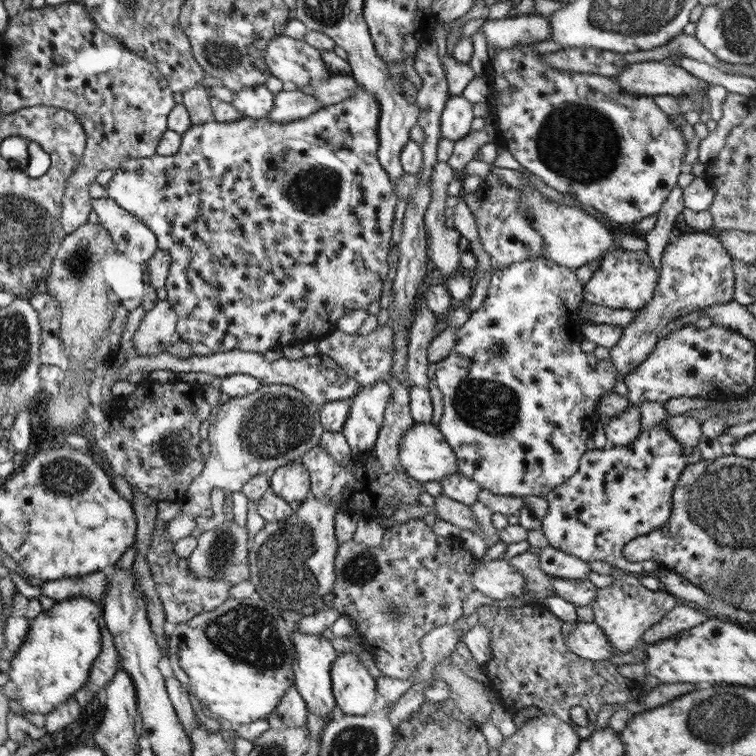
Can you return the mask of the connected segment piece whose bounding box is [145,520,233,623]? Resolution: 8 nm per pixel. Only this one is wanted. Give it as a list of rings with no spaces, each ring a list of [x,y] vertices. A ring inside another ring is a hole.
[[[163,520],[155,521],[145,558],[154,582],[157,598],[163,607],[165,621],[182,623],[189,621],[196,614],[213,610],[225,602],[228,597],[228,590],[233,584],[225,581],[213,581],[205,576],[195,576],[188,569],[188,559],[181,558],[173,552],[174,542],[162,539],[165,525]]]

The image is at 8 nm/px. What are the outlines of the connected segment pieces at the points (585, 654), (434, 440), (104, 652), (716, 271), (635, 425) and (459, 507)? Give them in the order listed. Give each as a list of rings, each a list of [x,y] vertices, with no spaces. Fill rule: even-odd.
[[[575,621],[563,644],[569,652],[584,660],[603,661],[619,653],[611,648],[603,631],[593,622]]]
[[[414,423],[414,425],[405,431],[397,445],[398,459],[404,473],[417,482],[440,482],[442,478],[458,472],[457,460],[451,452],[449,444],[443,438],[440,430],[435,425],[429,423]]]
[[[104,626],[99,627],[101,648],[98,656],[93,660],[87,674],[87,681],[75,694],[77,705],[82,709],[93,697],[101,696],[103,687],[113,679],[118,667],[119,657],[117,649],[113,647],[113,638]]]
[[[703,231],[685,234],[678,238],[671,237],[670,241],[667,242],[667,246],[663,249],[659,262],[660,270],[658,271],[658,279],[652,298],[639,309],[637,316],[633,317],[632,321],[622,328],[621,336],[610,348],[609,358],[621,378],[645,360],[649,352],[653,350],[658,334],[660,334],[668,322],[694,311],[705,310],[711,306],[733,301],[734,276],[732,273],[731,258],[725,248],[721,246],[717,237],[709,236],[709,234]]]
[[[629,404],[621,414],[602,424],[608,445],[625,447],[639,434],[639,407]]]
[[[442,493],[433,499],[434,506],[432,510],[437,511],[441,520],[460,528],[460,530],[471,528],[471,534],[480,534],[477,521],[474,519],[473,513],[468,506],[455,502],[455,500],[451,500],[451,498]]]

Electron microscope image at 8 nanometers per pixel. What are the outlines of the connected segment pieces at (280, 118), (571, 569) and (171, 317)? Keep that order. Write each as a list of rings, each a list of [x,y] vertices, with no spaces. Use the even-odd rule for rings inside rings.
[[[285,88],[274,95],[273,106],[265,118],[283,124],[303,120],[319,109],[320,104],[313,95],[302,93],[295,88]]]
[[[549,545],[540,547],[537,558],[541,570],[550,577],[583,580],[590,572],[588,562],[565,554]]]
[[[167,300],[157,301],[155,306],[141,318],[131,340],[132,346],[139,356],[151,356],[168,350],[175,340],[175,312]]]

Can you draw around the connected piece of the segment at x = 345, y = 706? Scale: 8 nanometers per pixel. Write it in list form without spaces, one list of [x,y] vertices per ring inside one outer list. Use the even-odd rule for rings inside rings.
[[[351,653],[336,654],[329,668],[334,702],[346,716],[364,716],[375,702],[376,682]]]

